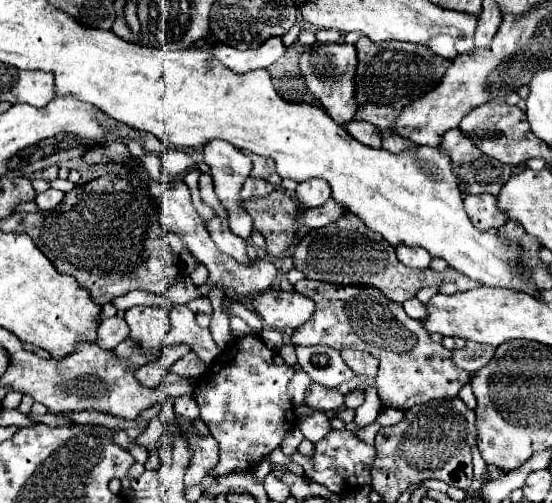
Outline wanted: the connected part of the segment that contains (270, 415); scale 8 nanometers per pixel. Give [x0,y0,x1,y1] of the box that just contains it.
[193,336,295,478]

